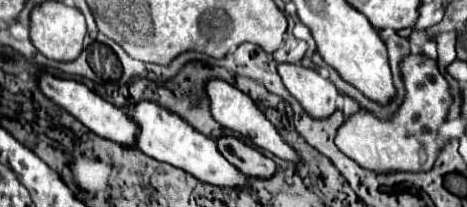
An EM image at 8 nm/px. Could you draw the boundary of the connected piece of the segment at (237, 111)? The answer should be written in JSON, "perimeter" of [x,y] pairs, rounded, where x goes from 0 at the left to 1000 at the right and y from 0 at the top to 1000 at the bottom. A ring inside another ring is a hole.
{"perimeter":[[[452,382],[443,411],[439,411],[439,440],[448,459],[448,488],[452,488],[452,556],[460,585],[469,585],[478,614],[486,623],[499,623],[507,643],[516,643],[520,662],[533,662],[542,671],[542,691],[585,749],[593,749],[597,768],[610,768],[619,787],[640,787],[645,758],[640,739],[597,652],[597,633],[589,623],[589,604],[563,556],[563,536],[542,498],[542,478],[533,459],[525,459],[520,440],[512,440],[507,420],[490,411],[486,391],[473,391],[473,382]]]}

